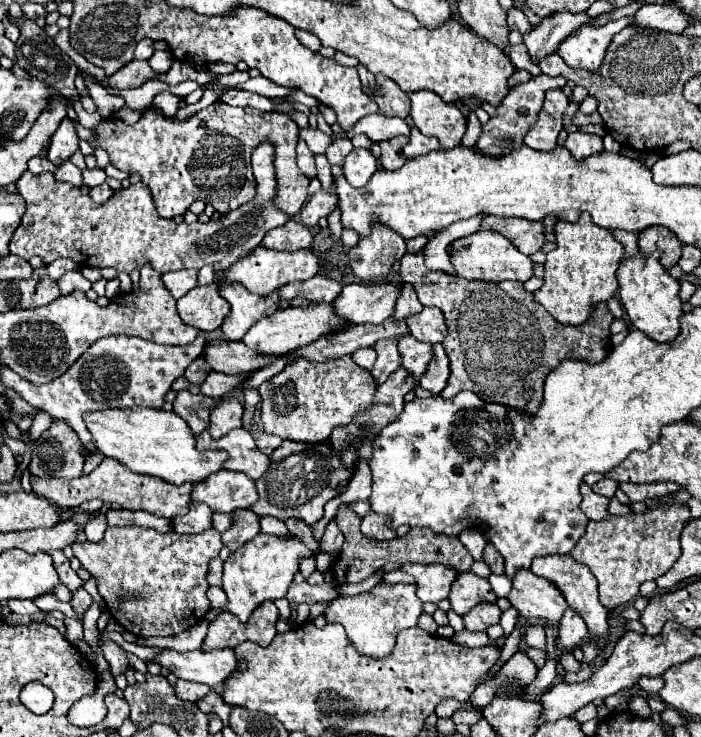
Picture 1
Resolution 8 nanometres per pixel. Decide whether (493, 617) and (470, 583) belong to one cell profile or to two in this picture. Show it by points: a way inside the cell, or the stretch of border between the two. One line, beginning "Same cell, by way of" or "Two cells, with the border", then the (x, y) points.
Two cells, with the border (463, 616), (465, 615), (465, 613), (468, 613), (469, 611), (471, 611), (471, 609), (474, 609), (477, 605), (480, 605), (481, 603), (496, 602)

